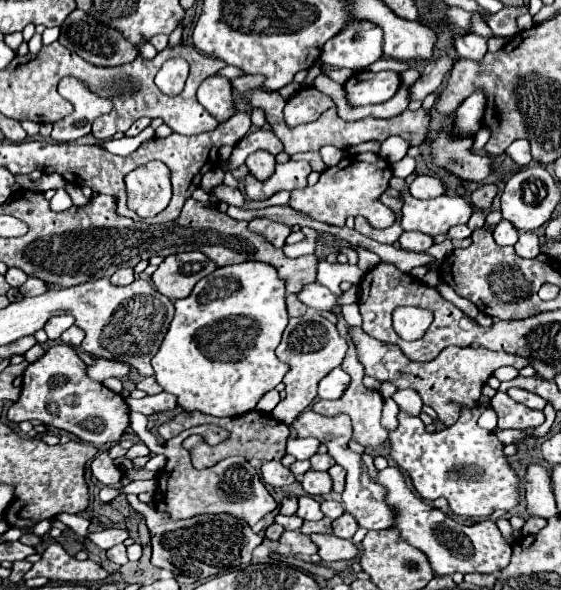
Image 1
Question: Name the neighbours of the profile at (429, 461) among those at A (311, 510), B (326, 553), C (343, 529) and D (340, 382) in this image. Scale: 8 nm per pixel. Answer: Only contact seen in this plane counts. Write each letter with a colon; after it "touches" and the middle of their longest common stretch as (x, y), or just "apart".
A: apart
B: apart
C: apart
D: apart

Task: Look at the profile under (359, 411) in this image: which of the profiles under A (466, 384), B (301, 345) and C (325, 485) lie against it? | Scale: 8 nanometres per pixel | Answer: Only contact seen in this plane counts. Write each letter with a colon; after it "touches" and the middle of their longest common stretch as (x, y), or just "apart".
A: touches (357, 356)
B: touches (346, 352)
C: apart

